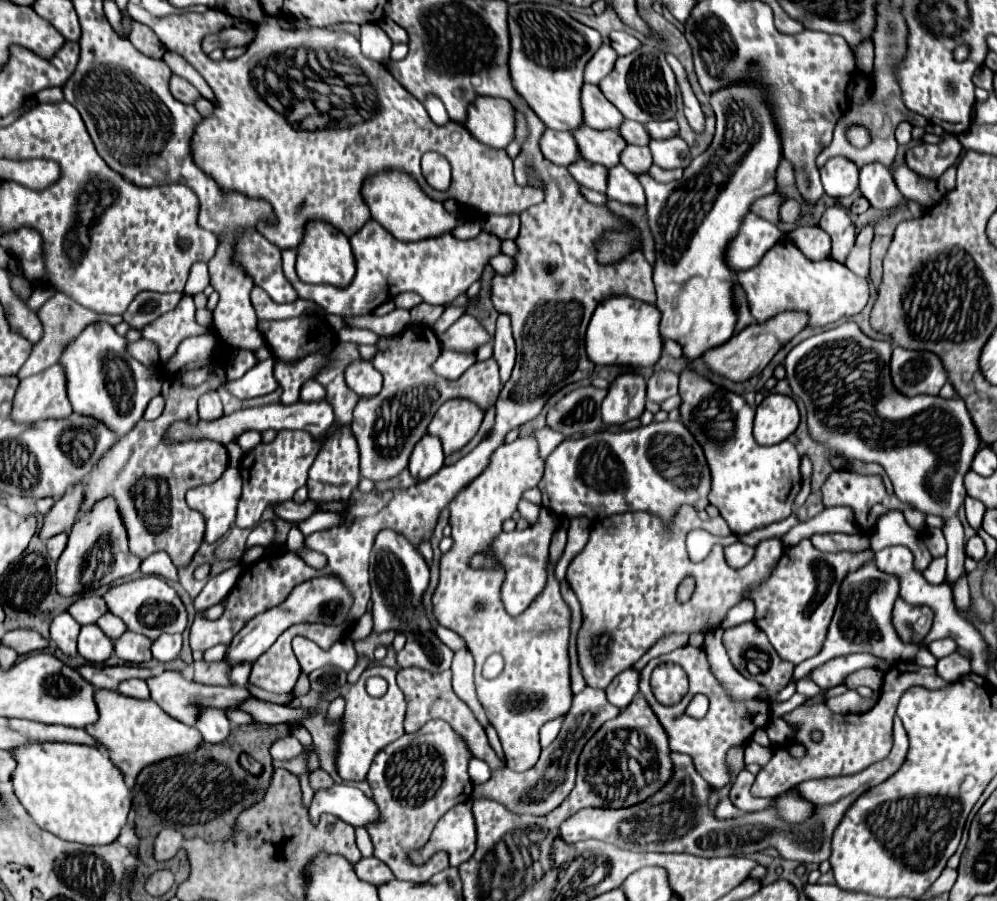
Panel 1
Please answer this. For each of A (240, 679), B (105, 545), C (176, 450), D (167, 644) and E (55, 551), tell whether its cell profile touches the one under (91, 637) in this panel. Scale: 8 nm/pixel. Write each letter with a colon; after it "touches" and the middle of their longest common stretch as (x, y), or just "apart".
A: apart
B: apart
C: apart
D: apart
E: apart

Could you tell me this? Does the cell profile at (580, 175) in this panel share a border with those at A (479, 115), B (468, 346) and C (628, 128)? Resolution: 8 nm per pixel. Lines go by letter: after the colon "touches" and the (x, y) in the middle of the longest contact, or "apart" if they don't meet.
A: apart
B: apart
C: apart

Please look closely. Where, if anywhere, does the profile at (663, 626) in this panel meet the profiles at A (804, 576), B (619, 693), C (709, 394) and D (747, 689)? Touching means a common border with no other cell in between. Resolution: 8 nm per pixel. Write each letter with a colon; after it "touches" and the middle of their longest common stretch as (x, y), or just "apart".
A: touches (770, 574)
B: touches (617, 675)
C: touches (726, 522)
D: touches (713, 630)

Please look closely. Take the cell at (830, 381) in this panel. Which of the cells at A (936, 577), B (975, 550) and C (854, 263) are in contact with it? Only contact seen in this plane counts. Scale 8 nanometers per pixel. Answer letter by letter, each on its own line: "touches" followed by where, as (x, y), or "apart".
A: touches (946, 567)
B: touches (964, 549)
C: apart

